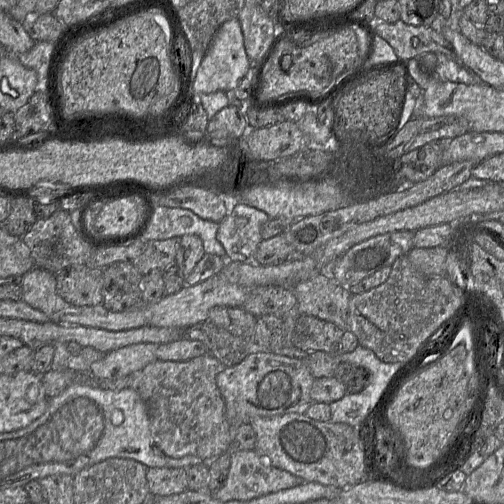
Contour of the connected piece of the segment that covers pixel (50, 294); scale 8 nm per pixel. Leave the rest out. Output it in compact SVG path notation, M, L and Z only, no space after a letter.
M33 267L21 277L23 299L26 304L48 316L68 306L57 293L55 274L39 267Z

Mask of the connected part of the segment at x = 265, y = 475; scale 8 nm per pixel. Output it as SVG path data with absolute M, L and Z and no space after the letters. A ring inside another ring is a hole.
M238 450L231 451L231 464L224 486L211 494L222 503L231 500L249 501L280 490L293 488L304 482L290 472L273 466L255 450Z

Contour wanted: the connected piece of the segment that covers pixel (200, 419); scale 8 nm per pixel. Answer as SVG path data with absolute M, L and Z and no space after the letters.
M208 353L187 361L157 359L122 378L100 380L89 373L50 369L41 379L49 399L59 396L75 383L88 383L107 390L132 389L145 402L151 435L166 456L177 459L196 456L210 462L231 449L234 439L234 428L228 420L225 401L217 386L217 375L222 368L218 359Z

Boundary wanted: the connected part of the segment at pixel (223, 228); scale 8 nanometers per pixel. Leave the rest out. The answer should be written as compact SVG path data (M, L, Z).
M229 202L229 214L219 223L217 239L233 262L252 262L262 241L261 229L270 217L243 202Z

